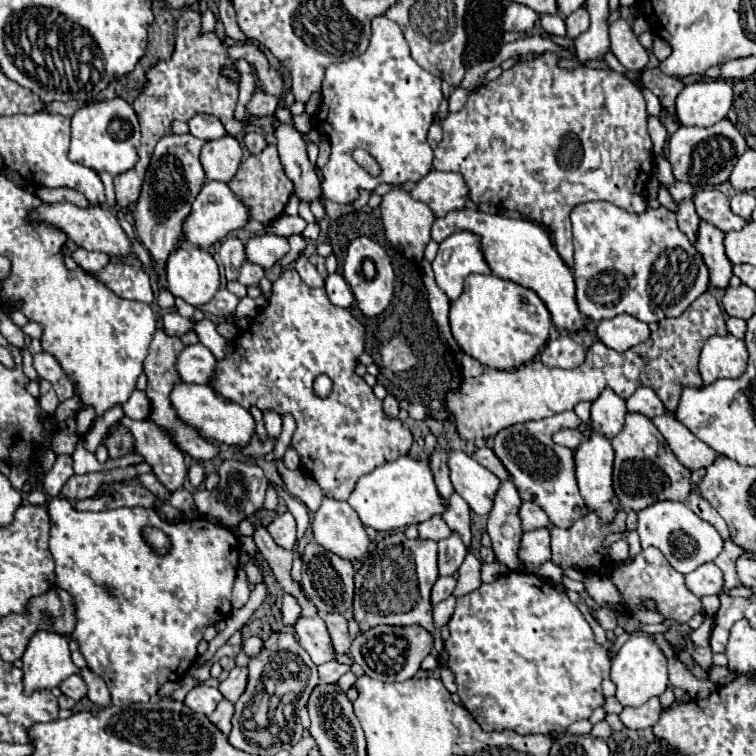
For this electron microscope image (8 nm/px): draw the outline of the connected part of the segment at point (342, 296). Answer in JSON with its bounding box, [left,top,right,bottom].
[325,274,353,308]

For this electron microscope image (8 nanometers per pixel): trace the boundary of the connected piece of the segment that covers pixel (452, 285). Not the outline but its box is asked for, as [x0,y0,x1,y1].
[433,232,491,302]

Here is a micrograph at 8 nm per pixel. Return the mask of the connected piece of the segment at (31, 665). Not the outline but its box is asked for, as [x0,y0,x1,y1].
[21,632,79,694]

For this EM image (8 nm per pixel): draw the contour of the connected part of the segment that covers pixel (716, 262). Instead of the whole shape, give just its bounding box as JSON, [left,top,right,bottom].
[697,222,733,290]

